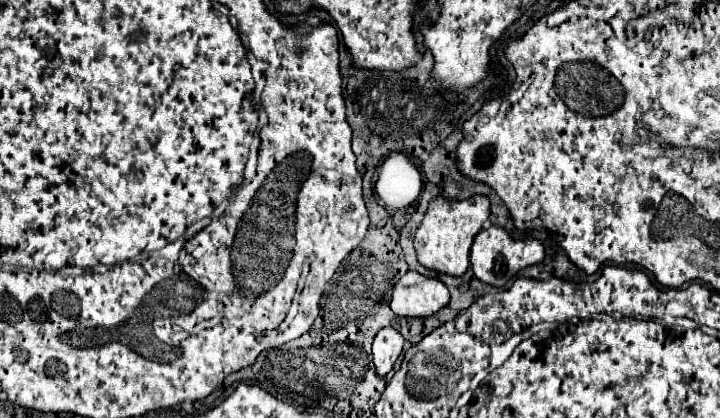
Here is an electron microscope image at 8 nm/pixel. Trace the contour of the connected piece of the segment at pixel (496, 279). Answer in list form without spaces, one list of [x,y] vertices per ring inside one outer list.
[[[490,226],[490,228],[484,228],[476,238],[474,238],[474,244],[472,244],[472,252],[470,252],[470,264],[472,264],[472,270],[476,274],[478,280],[486,282],[486,284],[492,284],[492,286],[506,286],[506,282],[510,278],[514,278],[518,274],[518,270],[526,268],[526,266],[532,266],[532,264],[538,264],[544,260],[544,246],[540,240],[514,240],[504,228],[500,226]]]

